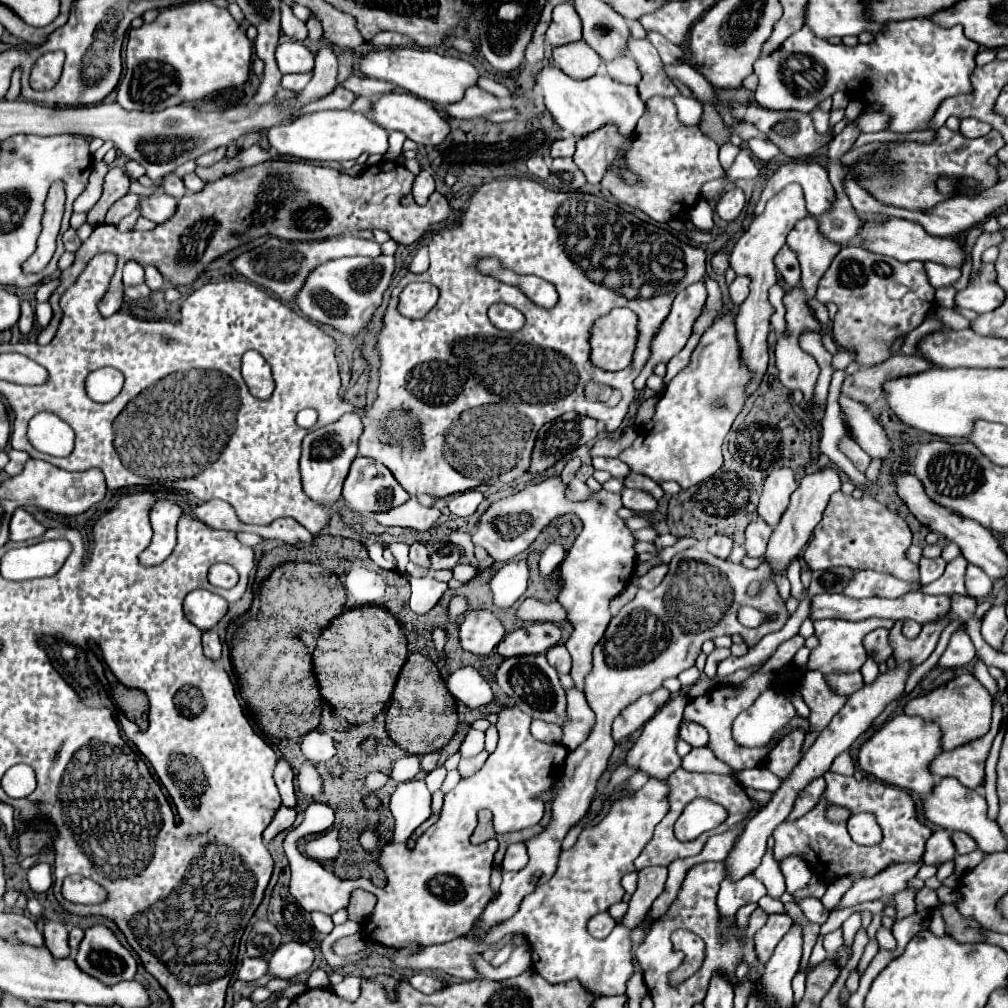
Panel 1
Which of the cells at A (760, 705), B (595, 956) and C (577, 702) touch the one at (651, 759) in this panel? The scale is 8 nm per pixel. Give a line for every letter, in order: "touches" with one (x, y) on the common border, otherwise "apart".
A: apart
B: touches (657, 779)
C: apart

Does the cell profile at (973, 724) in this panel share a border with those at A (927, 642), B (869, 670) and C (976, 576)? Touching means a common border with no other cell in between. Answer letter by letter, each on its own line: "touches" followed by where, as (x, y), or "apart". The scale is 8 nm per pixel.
A: apart
B: apart
C: apart

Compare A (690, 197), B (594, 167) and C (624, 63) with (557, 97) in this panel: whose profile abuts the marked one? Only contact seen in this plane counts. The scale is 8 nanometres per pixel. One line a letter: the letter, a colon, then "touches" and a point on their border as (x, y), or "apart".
A: touches (638, 120)
B: touches (605, 125)
C: touches (619, 81)

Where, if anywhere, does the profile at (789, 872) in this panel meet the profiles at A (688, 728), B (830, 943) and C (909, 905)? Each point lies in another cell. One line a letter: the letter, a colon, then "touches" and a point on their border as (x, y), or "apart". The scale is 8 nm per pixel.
A: apart
B: apart
C: apart

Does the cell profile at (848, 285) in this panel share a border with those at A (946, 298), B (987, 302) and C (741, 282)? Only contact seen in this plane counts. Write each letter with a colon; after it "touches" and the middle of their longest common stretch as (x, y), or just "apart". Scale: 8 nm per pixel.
A: touches (934, 297)
B: apart
C: apart

